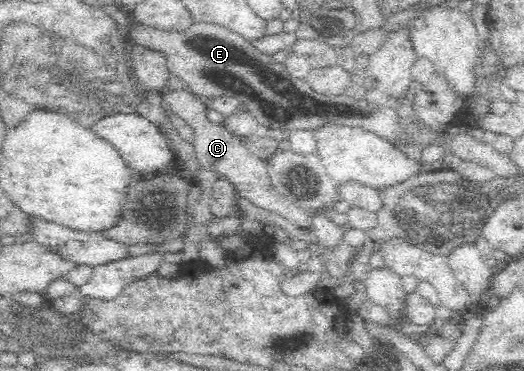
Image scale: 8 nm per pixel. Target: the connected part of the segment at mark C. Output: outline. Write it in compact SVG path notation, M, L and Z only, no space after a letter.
M161 88L159 90L161 106L163 110L171 115L175 115L185 121L194 130L193 144L194 158L203 169L214 170L229 181L240 195L240 198L247 198L255 206L263 210L271 210L275 214L281 214L283 218L291 220L297 226L309 226L311 216L293 204L289 204L283 197L271 190L271 182L267 174L266 163L249 155L248 151L242 146L240 137L221 124L214 123L208 117L208 106L203 103L201 97L195 94L192 89Z

